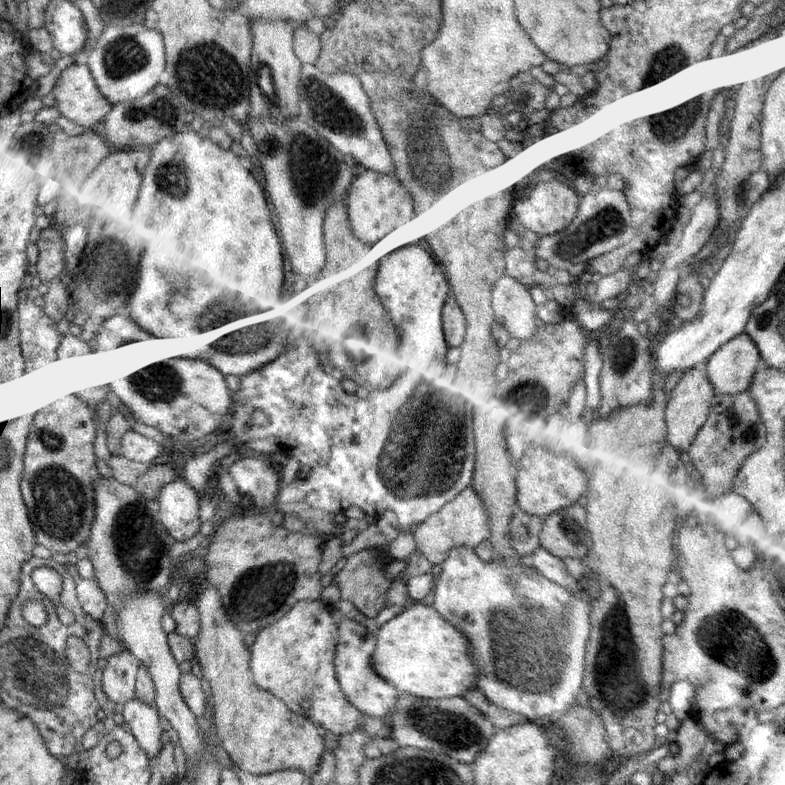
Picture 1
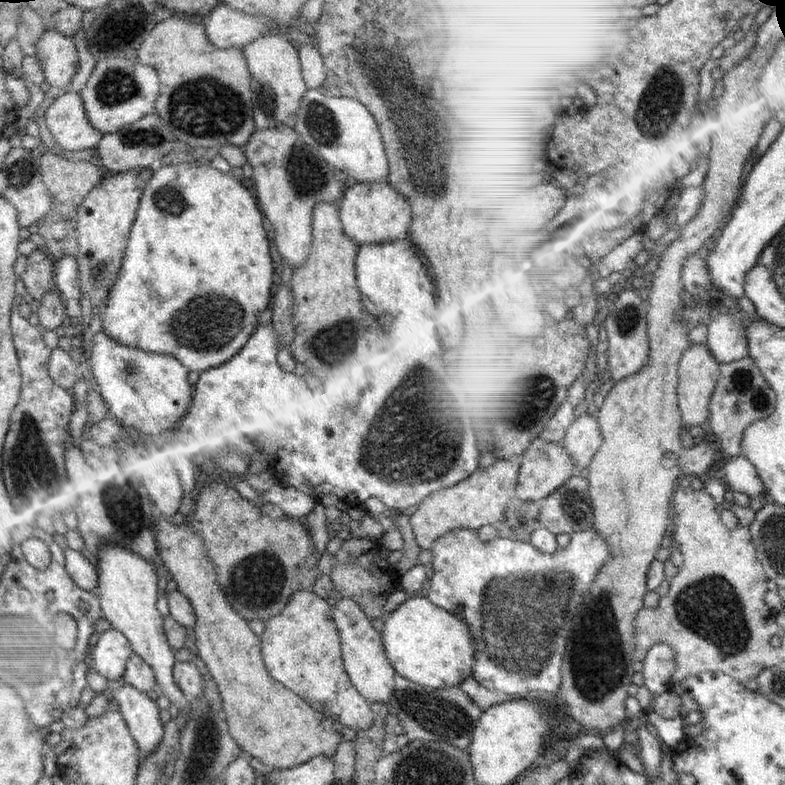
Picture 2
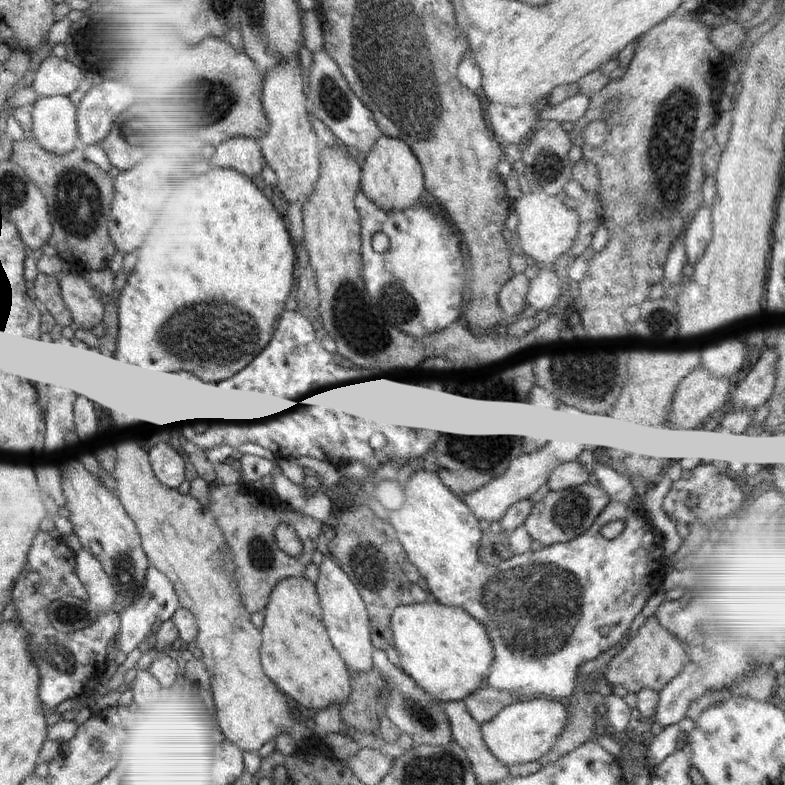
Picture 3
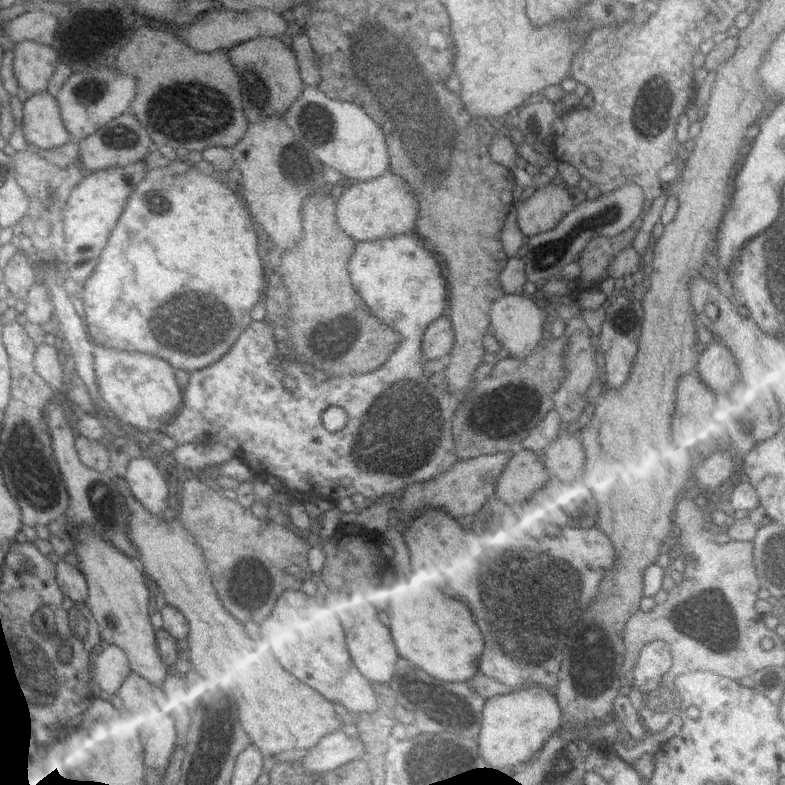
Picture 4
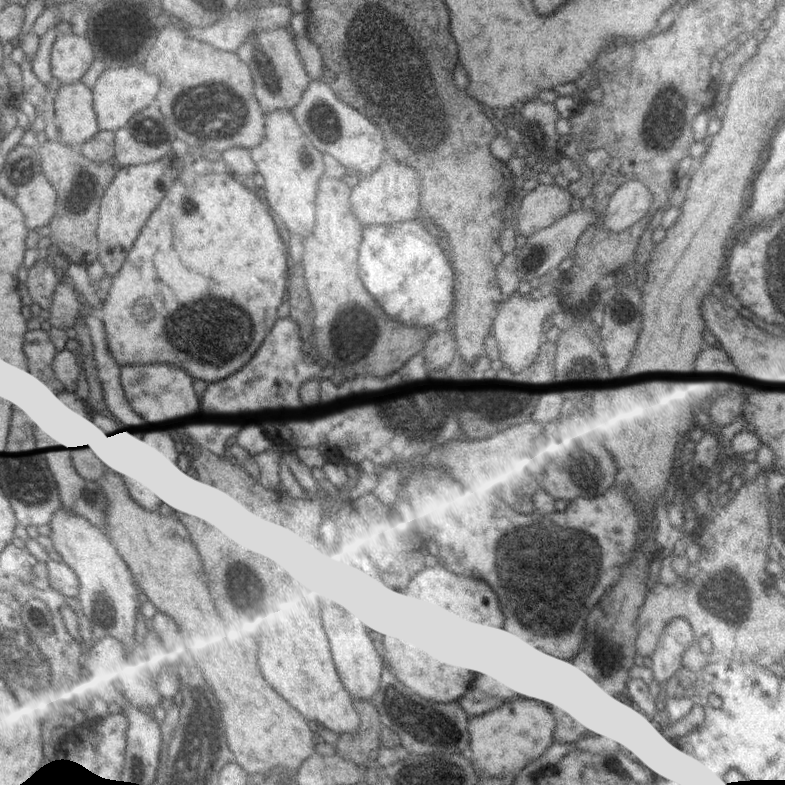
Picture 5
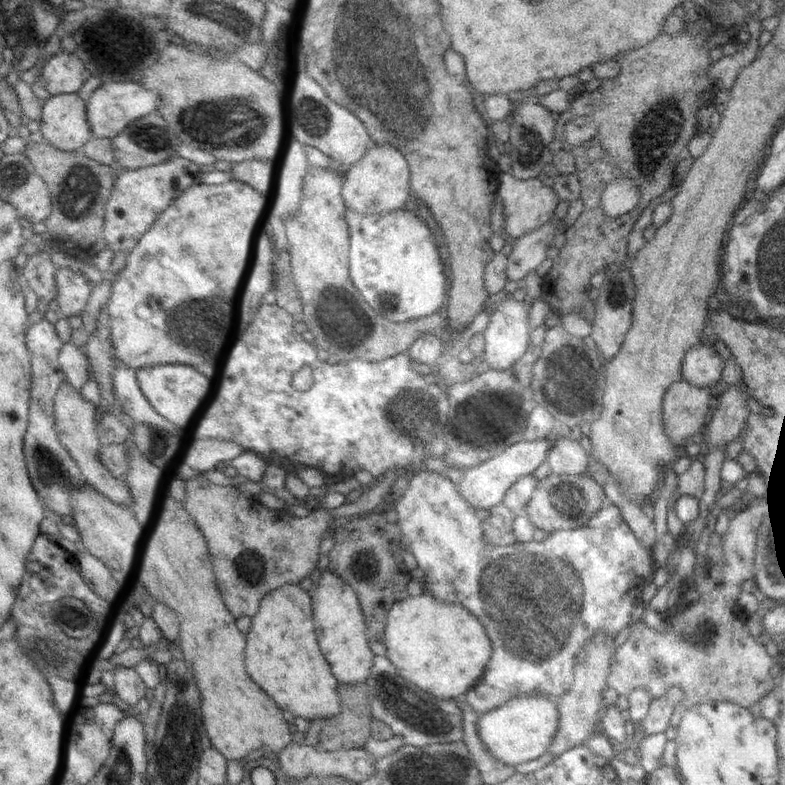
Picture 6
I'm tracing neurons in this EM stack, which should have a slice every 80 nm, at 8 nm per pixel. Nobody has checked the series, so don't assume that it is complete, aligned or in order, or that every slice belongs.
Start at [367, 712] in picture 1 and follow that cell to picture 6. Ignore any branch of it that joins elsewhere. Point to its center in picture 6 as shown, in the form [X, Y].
[338, 615]

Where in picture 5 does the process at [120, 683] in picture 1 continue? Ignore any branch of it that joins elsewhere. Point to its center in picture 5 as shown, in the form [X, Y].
[107, 660]

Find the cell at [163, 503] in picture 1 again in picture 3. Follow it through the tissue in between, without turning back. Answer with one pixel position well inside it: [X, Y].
[168, 467]

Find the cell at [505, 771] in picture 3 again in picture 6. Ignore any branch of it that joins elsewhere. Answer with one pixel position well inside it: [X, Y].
[493, 772]

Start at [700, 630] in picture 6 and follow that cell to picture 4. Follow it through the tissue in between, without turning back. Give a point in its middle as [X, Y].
[709, 620]

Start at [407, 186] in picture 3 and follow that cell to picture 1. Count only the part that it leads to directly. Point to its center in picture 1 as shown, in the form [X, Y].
[379, 208]

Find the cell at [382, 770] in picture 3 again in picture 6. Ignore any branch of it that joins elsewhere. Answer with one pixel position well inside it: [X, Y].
[300, 761]

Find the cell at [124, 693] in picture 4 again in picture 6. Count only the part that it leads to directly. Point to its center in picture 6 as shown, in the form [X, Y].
[130, 687]

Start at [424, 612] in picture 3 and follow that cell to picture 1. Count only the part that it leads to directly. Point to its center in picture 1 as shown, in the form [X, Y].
[420, 652]

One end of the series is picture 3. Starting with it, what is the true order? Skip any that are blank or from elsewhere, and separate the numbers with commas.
3, 6, 5, 4, 2, 1

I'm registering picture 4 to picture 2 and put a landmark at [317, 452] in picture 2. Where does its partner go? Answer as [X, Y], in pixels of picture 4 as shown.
[298, 459]

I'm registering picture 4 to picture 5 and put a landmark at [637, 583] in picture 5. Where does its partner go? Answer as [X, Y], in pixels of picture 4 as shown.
[624, 611]

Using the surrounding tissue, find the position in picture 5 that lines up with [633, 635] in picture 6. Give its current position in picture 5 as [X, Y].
[656, 600]

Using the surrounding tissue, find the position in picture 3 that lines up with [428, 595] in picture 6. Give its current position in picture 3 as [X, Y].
[424, 603]

